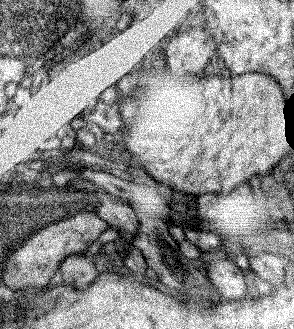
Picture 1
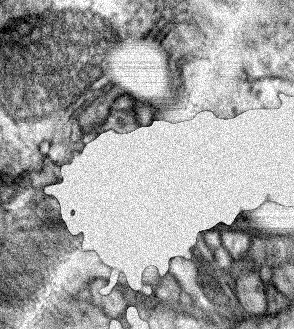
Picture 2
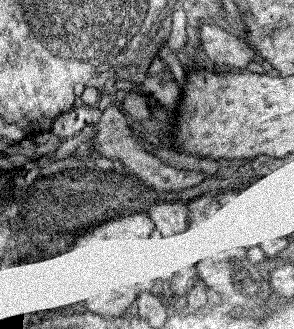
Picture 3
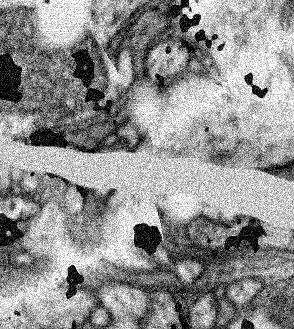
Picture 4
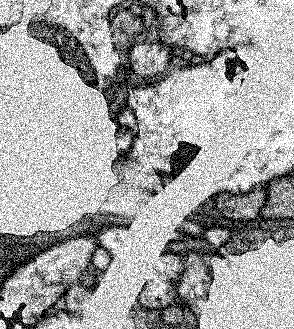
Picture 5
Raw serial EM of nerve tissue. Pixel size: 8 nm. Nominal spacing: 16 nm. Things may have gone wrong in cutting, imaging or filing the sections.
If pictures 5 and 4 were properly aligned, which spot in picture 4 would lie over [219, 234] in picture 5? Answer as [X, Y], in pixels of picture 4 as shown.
[191, 267]

